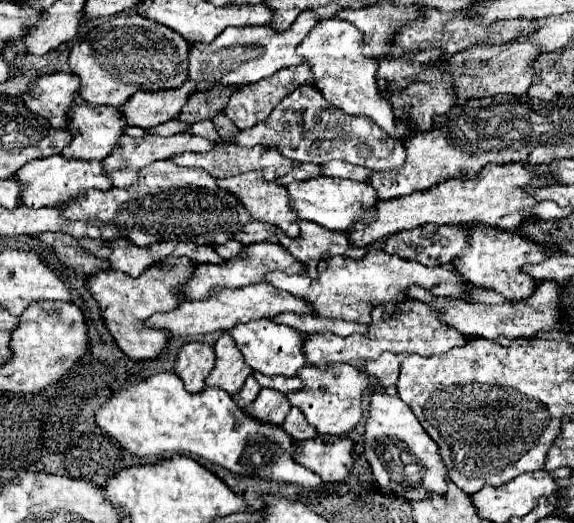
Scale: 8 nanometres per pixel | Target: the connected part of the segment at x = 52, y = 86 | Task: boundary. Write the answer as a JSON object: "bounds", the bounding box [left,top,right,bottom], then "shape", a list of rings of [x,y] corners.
{"bounds":[21,73,79,129],"shape":[[[53,73],[39,77],[35,87],[21,95],[25,105],[43,115],[55,129],[69,125],[69,109],[79,91],[79,77],[73,73]]]}

